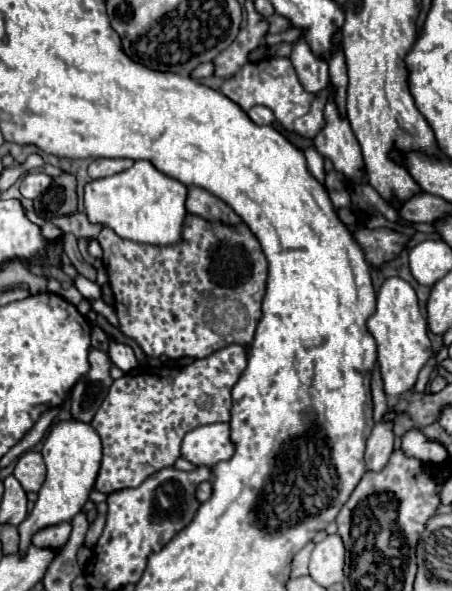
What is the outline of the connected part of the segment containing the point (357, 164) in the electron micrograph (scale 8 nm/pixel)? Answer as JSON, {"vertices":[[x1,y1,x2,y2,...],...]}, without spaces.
{"vertices":[[330,98,330,102,326,104,326,126,314,138,314,148,324,158,330,158,334,168,350,182,366,182,366,178,362,178,364,160,360,144,350,128,350,122,346,118,340,118,334,98]]}

